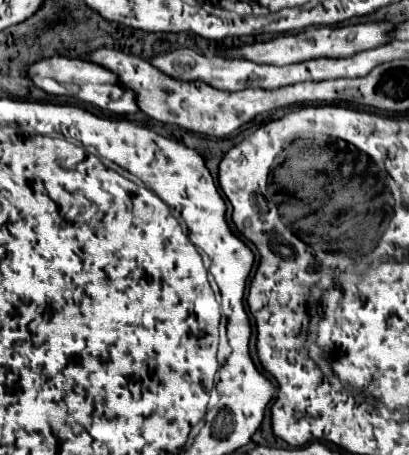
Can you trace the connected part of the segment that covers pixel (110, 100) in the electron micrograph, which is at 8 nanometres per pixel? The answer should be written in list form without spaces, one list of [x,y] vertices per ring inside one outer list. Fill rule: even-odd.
[[[55,55],[51,59],[41,59],[37,63],[33,63],[29,69],[29,77],[33,79],[33,83],[51,93],[51,95],[65,95],[65,97],[75,97],[83,103],[89,103],[93,107],[99,107],[103,111],[111,111],[117,115],[131,115],[139,111],[137,105],[137,93],[129,87],[123,87],[119,77],[109,71],[107,67],[87,61],[87,59],[79,59],[79,57],[63,57],[63,55]]]

